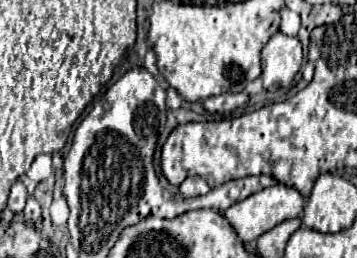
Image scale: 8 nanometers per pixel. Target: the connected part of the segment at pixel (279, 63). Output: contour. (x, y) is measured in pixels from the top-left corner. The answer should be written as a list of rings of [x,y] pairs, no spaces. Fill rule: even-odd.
[[[276,32],[262,50],[262,80],[266,90],[288,86],[302,66],[302,44],[298,38]]]

